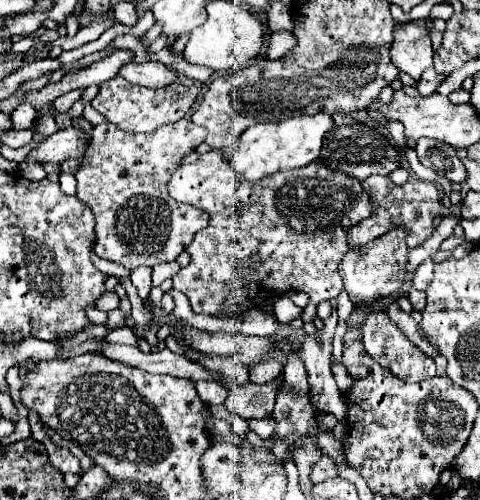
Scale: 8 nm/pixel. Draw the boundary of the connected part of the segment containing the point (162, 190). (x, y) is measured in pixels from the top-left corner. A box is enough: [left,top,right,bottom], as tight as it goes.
[73,119,209,271]

